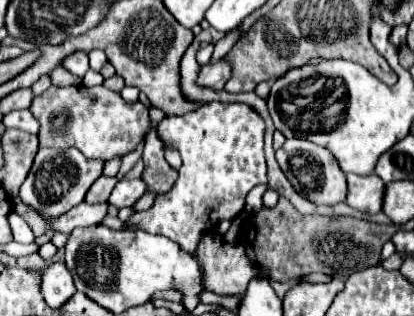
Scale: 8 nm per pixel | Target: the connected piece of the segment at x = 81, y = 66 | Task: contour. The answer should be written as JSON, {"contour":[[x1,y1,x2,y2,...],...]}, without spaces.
{"contour":[[72,53,60,63,66,71,74,73,76,77,84,77,84,73,90,69,88,67,88,53]]}

